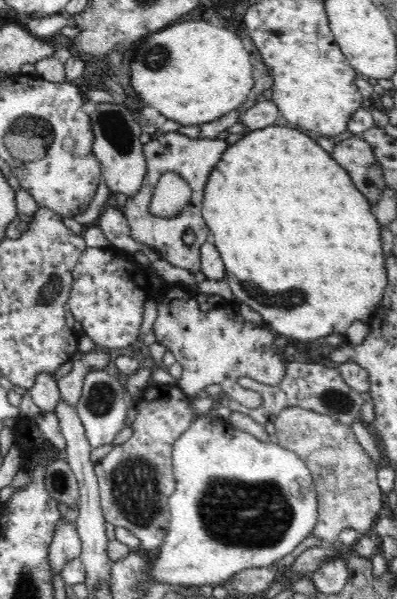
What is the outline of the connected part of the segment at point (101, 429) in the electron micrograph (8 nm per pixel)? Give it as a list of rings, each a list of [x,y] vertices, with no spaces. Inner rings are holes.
[[[92,368],[84,377],[82,395],[76,410],[84,424],[84,435],[92,448],[110,445],[114,437],[128,425],[128,398],[126,388],[120,377],[109,375],[103,369]]]

